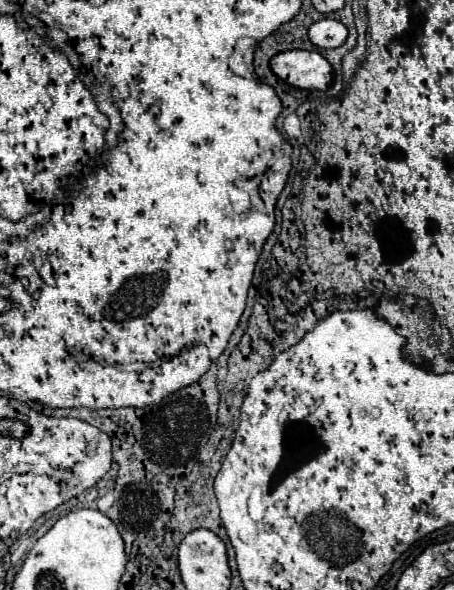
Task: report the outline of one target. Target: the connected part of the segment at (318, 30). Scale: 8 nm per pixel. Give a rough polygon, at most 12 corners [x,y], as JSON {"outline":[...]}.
{"outline":[[336,19],[312,23],[310,41],[322,49],[340,47],[348,37]]}

